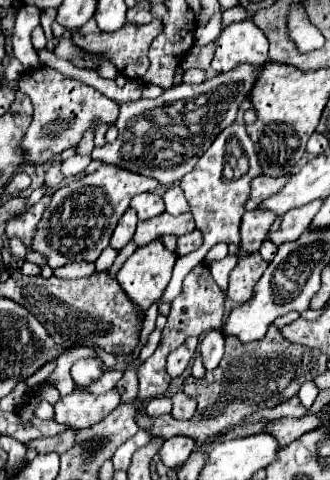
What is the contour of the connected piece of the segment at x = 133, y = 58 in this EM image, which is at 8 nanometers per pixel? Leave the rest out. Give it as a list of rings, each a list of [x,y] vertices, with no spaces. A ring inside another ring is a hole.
[[[90,19],[82,29],[72,33],[72,43],[82,49],[84,53],[102,53],[110,59],[110,63],[118,69],[120,75],[128,77],[128,79],[140,79],[142,73],[146,73],[148,69],[148,49],[152,39],[162,31],[162,21],[160,19],[152,19],[148,25],[124,25],[122,29],[114,31],[114,33],[102,33],[96,25],[94,19]]]

